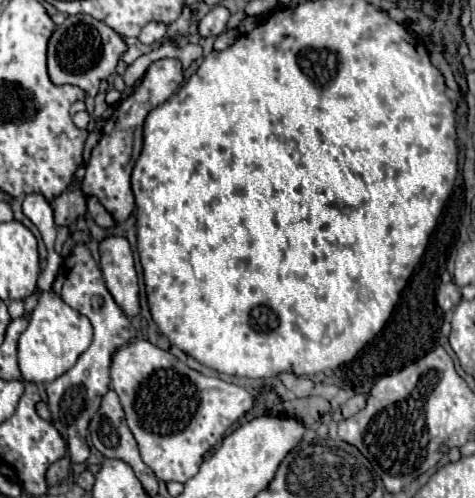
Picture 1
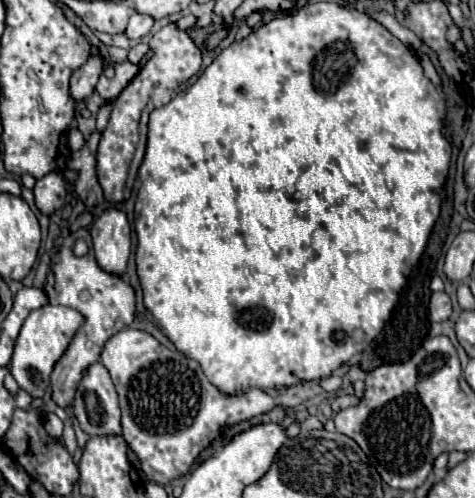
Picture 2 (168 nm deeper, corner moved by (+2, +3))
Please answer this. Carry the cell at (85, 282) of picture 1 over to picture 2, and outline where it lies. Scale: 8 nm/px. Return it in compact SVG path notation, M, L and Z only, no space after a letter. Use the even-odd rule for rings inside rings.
M77 230L75 234L67 238L57 238L55 244L59 244L59 252L51 256L51 270L47 274L45 282L45 294L51 304L63 304L69 308L79 310L85 316L85 324L79 328L75 334L73 342L69 344L67 352L61 356L61 360L55 364L55 370L51 374L51 398L57 406L67 408L71 406L75 398L75 390L79 382L83 380L85 370L99 360L99 354L113 334L119 330L127 328L133 322L135 316L135 294L133 288L121 280L119 276L111 276L105 270L101 270L93 258L93 248L91 248L91 236L89 232ZM77 240L85 240L89 246L89 252L85 256L75 256L73 246Z

